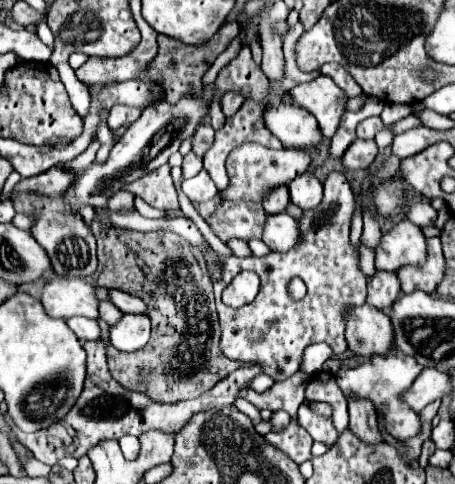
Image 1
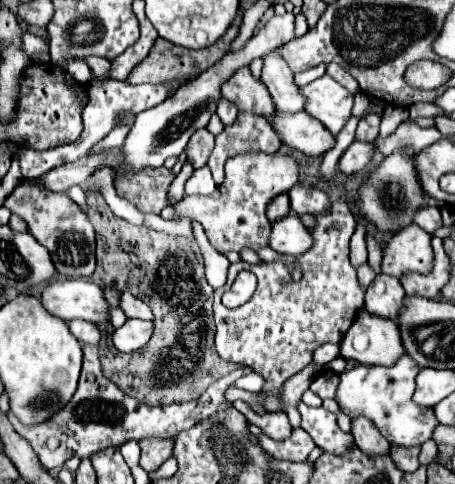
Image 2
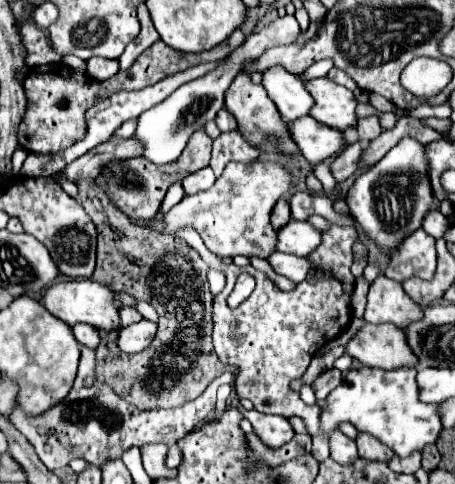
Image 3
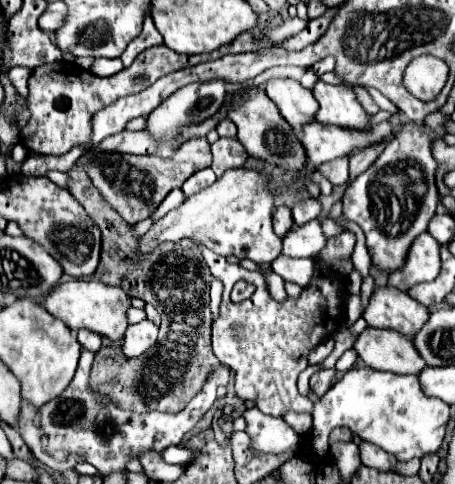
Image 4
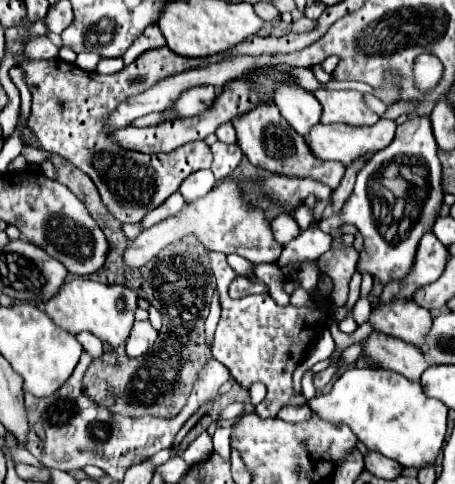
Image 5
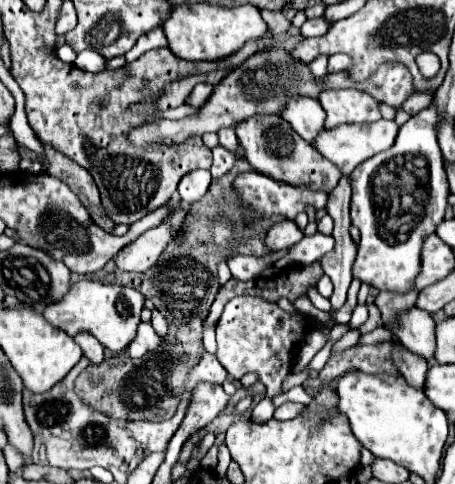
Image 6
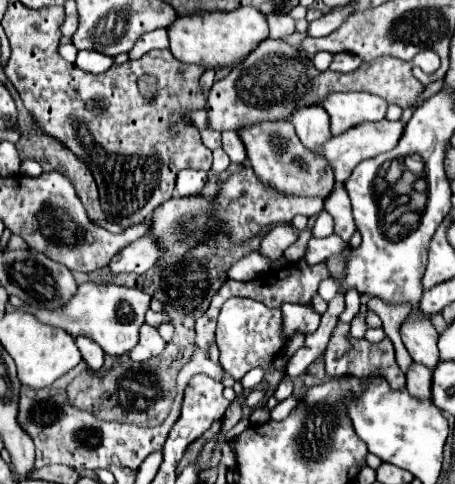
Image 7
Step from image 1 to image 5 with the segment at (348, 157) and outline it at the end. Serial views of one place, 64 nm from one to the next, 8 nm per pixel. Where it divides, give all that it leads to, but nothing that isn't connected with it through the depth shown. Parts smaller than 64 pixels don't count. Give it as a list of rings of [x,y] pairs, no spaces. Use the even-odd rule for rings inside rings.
[[[260,104],[254,108],[254,112],[248,112],[232,122],[236,128],[238,146],[250,158],[250,164],[270,170],[280,176],[312,178],[322,184],[328,184],[334,190],[340,184],[346,168],[340,162],[324,162],[324,160],[312,156],[312,150],[308,148],[306,140],[296,136],[296,132],[292,132],[292,128],[288,128],[288,124],[280,122],[280,120],[282,120],[282,116],[280,116],[280,112],[276,112],[274,104]]]

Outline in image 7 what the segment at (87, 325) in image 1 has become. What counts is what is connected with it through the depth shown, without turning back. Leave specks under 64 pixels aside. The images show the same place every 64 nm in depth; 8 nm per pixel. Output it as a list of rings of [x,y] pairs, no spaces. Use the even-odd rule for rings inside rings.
[[[78,336],[76,338],[76,346],[78,346],[80,354],[82,354],[82,360],[88,364],[90,370],[100,370],[102,368],[102,364],[104,364],[104,352],[102,352],[102,348],[94,340]]]

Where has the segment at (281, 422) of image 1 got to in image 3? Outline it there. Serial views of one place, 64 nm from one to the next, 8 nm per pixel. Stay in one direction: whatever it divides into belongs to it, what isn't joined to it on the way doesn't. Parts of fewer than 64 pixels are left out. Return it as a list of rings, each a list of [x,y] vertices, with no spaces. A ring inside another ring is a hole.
[[[239,405],[238,410],[244,418],[250,420],[250,424],[254,428],[254,434],[264,442],[264,446],[280,448],[294,438],[294,430],[290,428],[286,418],[260,414],[255,409],[246,410],[242,405]]]

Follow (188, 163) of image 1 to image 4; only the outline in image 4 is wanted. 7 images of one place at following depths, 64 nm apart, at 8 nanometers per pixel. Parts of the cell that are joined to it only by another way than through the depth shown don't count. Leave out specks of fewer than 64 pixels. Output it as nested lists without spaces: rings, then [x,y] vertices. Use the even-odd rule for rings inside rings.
[[[176,188],[176,190],[172,190],[166,198],[164,198],[164,202],[152,212],[152,220],[160,220],[162,216],[166,216],[170,210],[174,210],[174,208],[178,208],[182,202],[184,202],[186,198],[184,198],[184,194],[182,194],[182,190],[180,188]]]

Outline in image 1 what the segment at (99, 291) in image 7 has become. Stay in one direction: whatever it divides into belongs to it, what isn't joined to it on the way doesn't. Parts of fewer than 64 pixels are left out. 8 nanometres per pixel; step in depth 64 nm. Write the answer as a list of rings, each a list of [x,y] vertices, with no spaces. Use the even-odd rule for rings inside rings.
[[[56,278],[50,280],[42,290],[42,304],[52,318],[86,316],[98,320],[96,288],[82,278]]]

